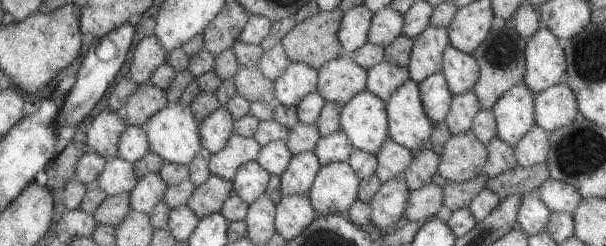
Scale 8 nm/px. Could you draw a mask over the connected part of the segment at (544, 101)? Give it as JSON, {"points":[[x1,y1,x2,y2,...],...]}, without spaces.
{"points":[[554,84,533,96,534,125,549,134,577,116,574,94,564,84]]}

